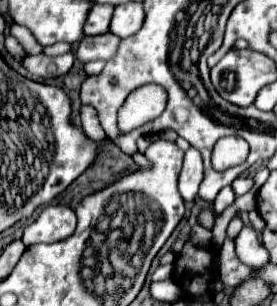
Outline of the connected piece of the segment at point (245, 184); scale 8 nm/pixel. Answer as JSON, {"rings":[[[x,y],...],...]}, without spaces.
{"rings":[[[239,176],[239,178],[231,184],[231,188],[235,190],[237,196],[247,194],[249,190],[253,190],[253,186],[255,186],[255,180],[249,180],[249,176]]]}

